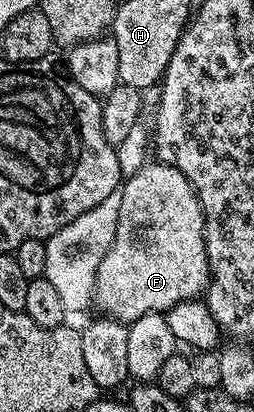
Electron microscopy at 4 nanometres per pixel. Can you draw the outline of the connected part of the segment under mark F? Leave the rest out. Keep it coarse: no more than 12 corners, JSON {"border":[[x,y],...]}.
{"border":[[147,163],[120,189],[99,314],[201,298],[206,220],[188,179]]}

